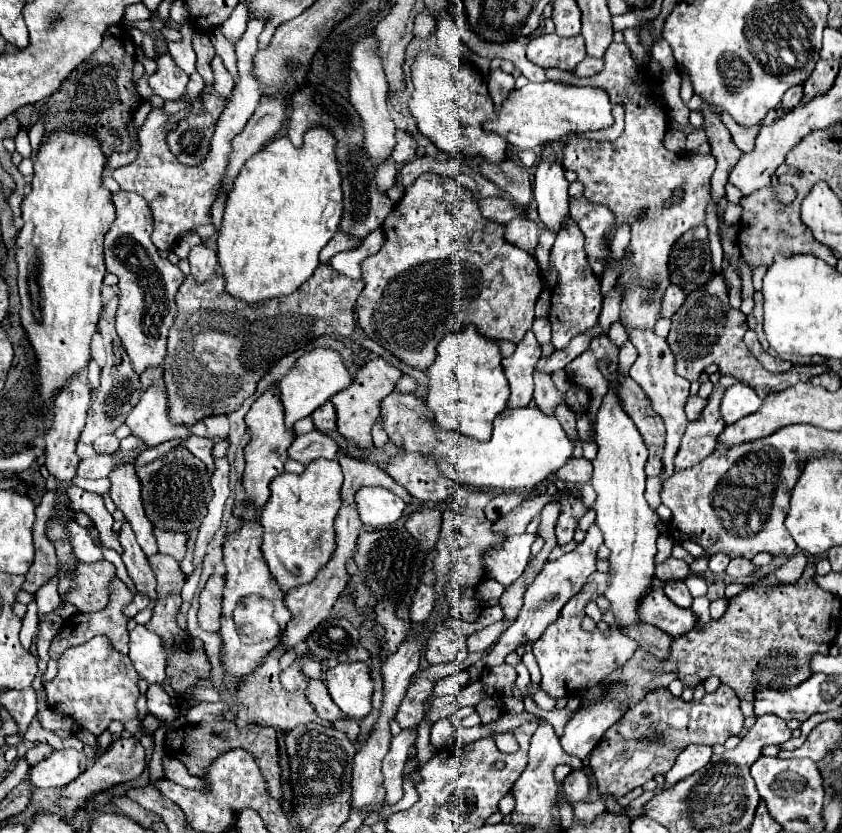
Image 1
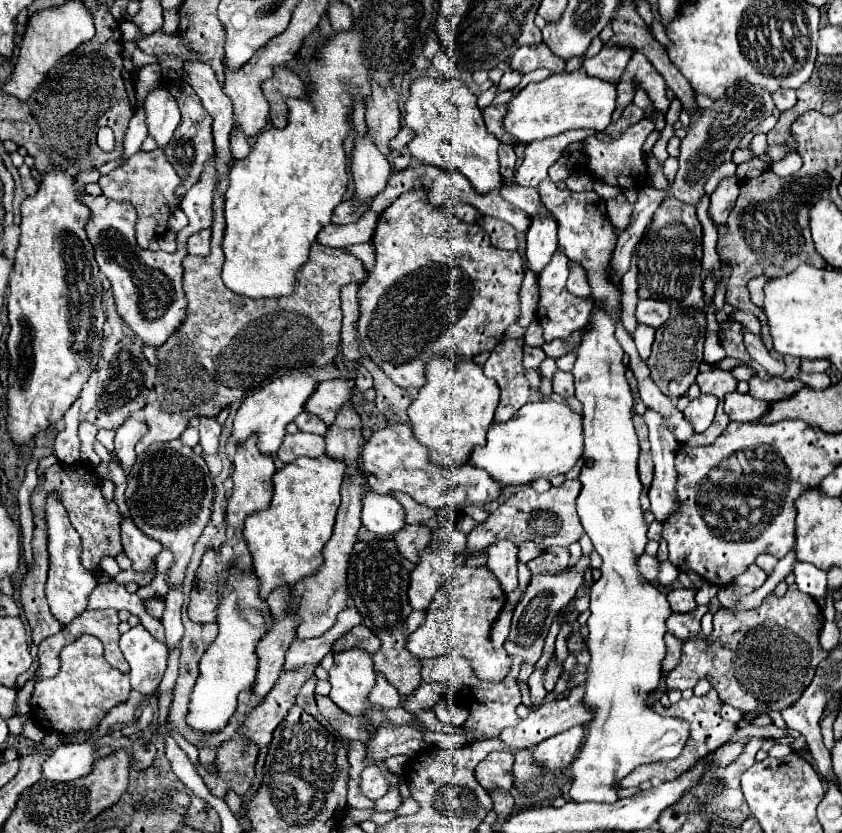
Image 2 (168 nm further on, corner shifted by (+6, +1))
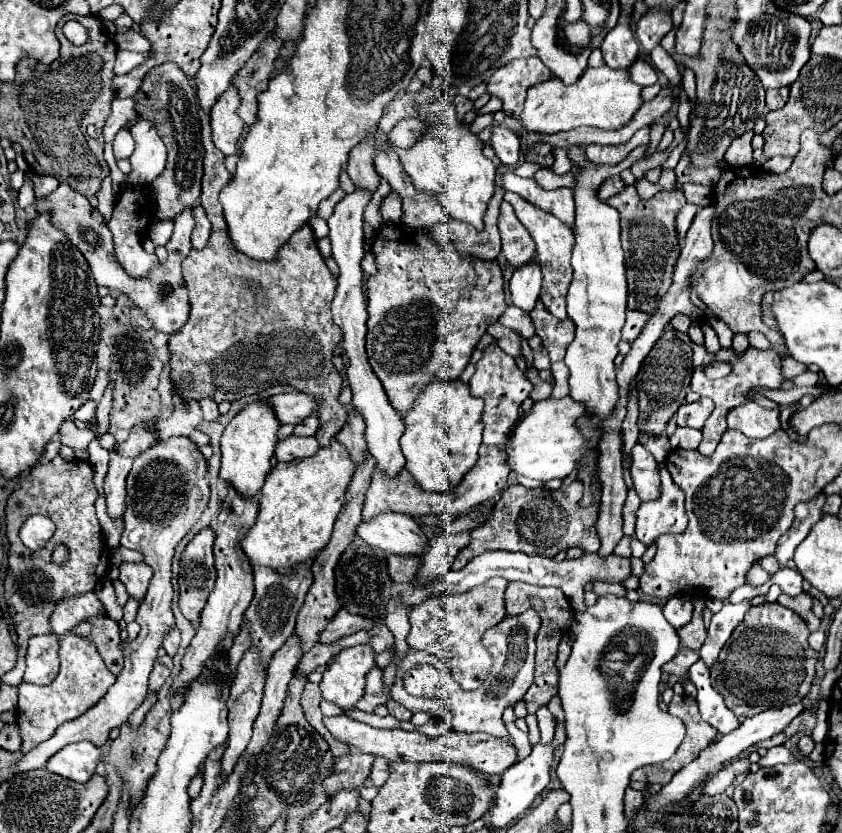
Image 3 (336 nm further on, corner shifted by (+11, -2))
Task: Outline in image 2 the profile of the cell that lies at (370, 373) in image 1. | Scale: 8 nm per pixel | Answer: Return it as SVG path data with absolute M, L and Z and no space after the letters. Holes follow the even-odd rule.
M335 378L321 382L319 388L315 390L315 396L307 400L305 410L317 414L327 426L337 418L337 412L351 402L355 388L355 380L351 378Z

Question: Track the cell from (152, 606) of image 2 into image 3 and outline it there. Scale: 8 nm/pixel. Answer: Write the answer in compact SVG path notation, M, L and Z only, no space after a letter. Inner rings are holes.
M174 627L174 629L166 635L164 649L166 649L166 653L168 653L170 657L174 657L174 655L176 655L176 651L178 651L178 645L180 645L180 631Z

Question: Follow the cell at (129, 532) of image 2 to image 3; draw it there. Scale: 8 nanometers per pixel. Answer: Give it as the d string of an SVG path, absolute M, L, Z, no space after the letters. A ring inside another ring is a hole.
M122 563L120 565L120 581L126 585L128 595L136 601L144 599L150 575L152 571L144 563Z

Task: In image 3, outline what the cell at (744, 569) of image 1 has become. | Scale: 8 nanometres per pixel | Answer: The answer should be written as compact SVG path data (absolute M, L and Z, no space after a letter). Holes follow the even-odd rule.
M758 563L750 569L750 575L748 575L748 585L754 585L754 587L758 587L758 585L764 585L766 581L770 579L770 573L766 573Z

